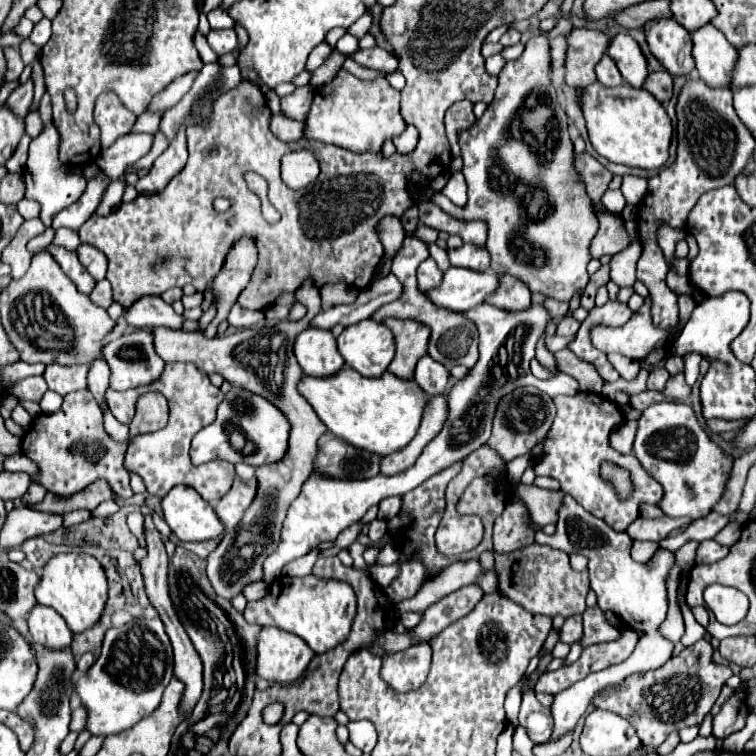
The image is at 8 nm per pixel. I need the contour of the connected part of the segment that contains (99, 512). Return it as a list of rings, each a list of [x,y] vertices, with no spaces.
[[[108,500],[108,502],[102,502],[96,510],[92,510],[94,518],[106,518],[106,516],[112,516],[114,512],[118,512],[120,506],[114,502],[114,500]]]

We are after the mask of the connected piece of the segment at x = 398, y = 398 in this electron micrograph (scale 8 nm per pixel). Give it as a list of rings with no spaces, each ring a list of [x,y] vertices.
[[[344,366],[340,372],[328,376],[328,378],[318,378],[318,376],[308,376],[302,374],[298,392],[306,398],[306,402],[314,408],[318,418],[328,426],[328,430],[342,438],[344,442],[352,446],[360,446],[362,450],[374,450],[380,456],[388,456],[400,448],[404,448],[414,436],[422,420],[422,412],[426,406],[426,396],[424,392],[416,386],[414,380],[402,380],[396,378],[394,374],[386,372],[380,378],[366,378],[358,374],[356,370]]]

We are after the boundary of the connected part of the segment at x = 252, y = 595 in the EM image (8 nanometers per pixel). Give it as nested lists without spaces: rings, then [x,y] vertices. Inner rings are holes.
[[[250,582],[250,584],[242,590],[242,594],[244,594],[246,600],[258,600],[258,598],[264,596],[266,592],[268,592],[268,586],[264,586],[264,582]]]

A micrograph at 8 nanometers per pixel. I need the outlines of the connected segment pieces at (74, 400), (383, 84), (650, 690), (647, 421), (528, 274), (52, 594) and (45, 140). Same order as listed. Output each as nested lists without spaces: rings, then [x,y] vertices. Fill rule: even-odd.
[[[78,390],[64,396],[62,408],[58,412],[40,414],[34,418],[30,430],[22,438],[22,454],[38,466],[38,474],[30,476],[32,482],[42,484],[56,496],[70,498],[92,482],[106,480],[116,498],[128,498],[132,496],[130,476],[122,466],[128,442],[130,440],[116,442],[106,434],[96,398],[92,398],[88,390]],[[100,450],[104,450],[102,456],[98,456]]]
[[[340,70],[330,84],[316,89],[310,112],[304,120],[304,138],[336,144],[352,152],[376,150],[380,152],[384,138],[400,134],[406,122],[400,116],[400,92],[384,78],[360,80],[354,74]]]
[[[700,640],[694,646],[684,648],[678,656],[672,656],[662,668],[632,674],[618,688],[602,690],[602,694],[594,696],[592,704],[626,718],[634,726],[644,746],[658,748],[670,732],[682,730],[684,726],[698,726],[702,722],[702,718],[718,700],[722,686],[730,678],[730,674],[730,666],[712,662],[710,642]]]
[[[658,402],[642,412],[634,440],[634,454],[644,470],[664,488],[658,508],[672,518],[708,516],[726,490],[734,458],[708,438],[696,420],[692,406],[682,402]]]
[[[540,34],[526,44],[526,50],[518,60],[512,60],[504,66],[498,78],[496,96],[488,110],[470,130],[462,132],[460,136],[464,160],[462,172],[468,184],[466,206],[460,208],[446,196],[434,196],[434,202],[454,218],[486,222],[488,252],[494,272],[512,274],[524,280],[532,292],[548,294],[554,300],[570,300],[576,290],[586,288],[588,284],[586,264],[592,260],[590,242],[598,232],[598,220],[592,210],[592,202],[584,192],[584,184],[574,170],[574,150],[568,136],[568,118],[558,102],[548,74],[548,38]]]
[[[74,552],[56,554],[44,566],[34,594],[38,604],[54,608],[66,620],[72,632],[84,632],[86,628],[92,628],[100,620],[100,614],[104,610],[108,598],[106,574],[100,562],[96,562],[96,558],[88,554],[74,554]]]
[[[44,124],[42,134],[30,142],[30,152],[28,152],[28,160],[26,160],[26,168],[24,168],[26,198],[40,202],[40,206],[42,206],[40,220],[44,226],[50,226],[52,218],[60,210],[74,204],[86,186],[86,178],[76,176],[76,174],[68,174],[68,166],[64,166],[58,160],[58,144],[60,144],[60,136],[58,136],[58,130],[54,128],[54,124]],[[26,170],[28,170],[28,174],[26,174]]]

